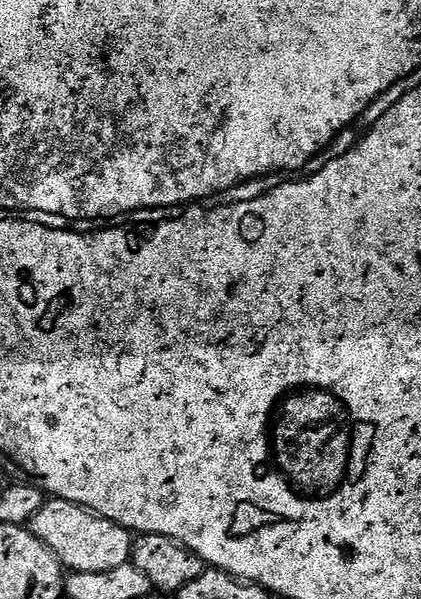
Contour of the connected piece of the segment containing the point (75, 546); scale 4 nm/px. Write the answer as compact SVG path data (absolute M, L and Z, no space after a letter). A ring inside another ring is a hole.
M61 497L45 500L30 522L30 531L60 560L65 570L114 571L114 567L129 564L132 559L133 534L126 527L93 513L85 505L63 501Z

